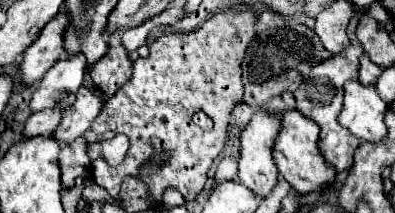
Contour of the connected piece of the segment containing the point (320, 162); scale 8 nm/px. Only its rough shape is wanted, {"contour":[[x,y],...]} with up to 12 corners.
{"contour":[[280,115],[274,163],[302,195],[334,181],[318,123]]}

